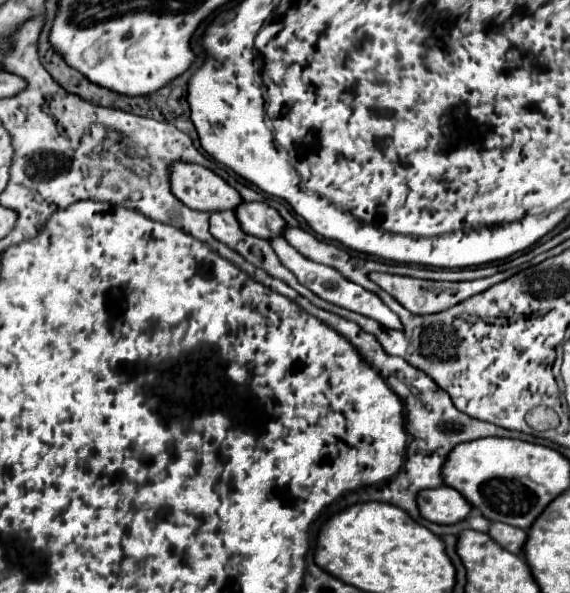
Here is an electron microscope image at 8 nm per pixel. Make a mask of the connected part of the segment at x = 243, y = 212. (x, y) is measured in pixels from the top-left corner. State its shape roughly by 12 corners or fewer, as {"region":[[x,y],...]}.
{"region":[[243,201],[235,217],[245,233],[279,237],[283,217],[265,203]]}

